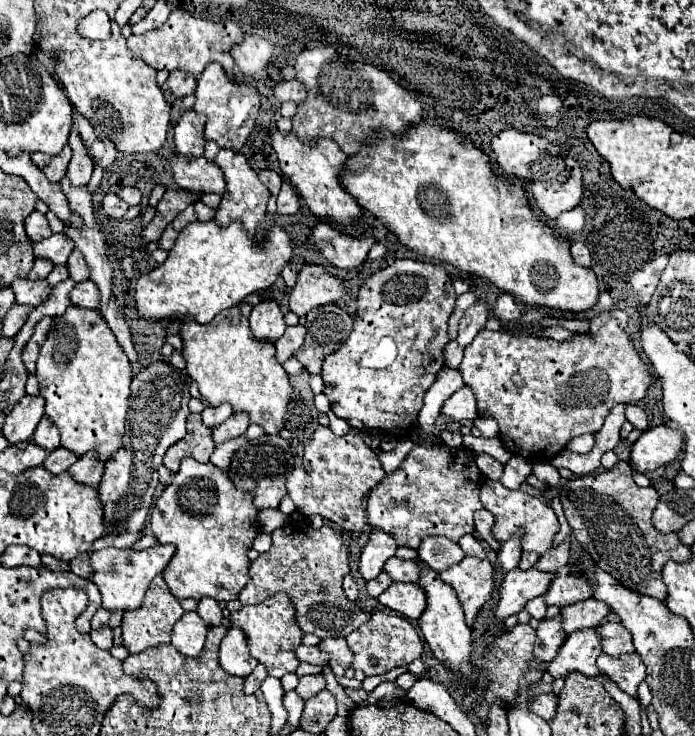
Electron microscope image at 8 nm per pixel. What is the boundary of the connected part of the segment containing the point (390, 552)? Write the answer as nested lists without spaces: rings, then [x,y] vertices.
[[[372,529],[370,539],[360,555],[360,575],[366,581],[378,577],[380,571],[384,569],[384,563],[390,557],[394,557],[396,549],[398,549],[398,545],[394,543],[394,539],[390,535],[386,535],[384,531]]]

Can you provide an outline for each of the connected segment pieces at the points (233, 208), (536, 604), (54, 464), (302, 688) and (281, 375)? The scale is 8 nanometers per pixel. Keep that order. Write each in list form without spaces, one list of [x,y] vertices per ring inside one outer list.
[[[220,149],[220,153],[216,155],[214,161],[224,171],[224,179],[226,179],[226,195],[222,197],[222,201],[218,205],[216,219],[222,225],[228,225],[230,221],[242,221],[246,231],[250,235],[254,235],[256,227],[260,225],[262,217],[266,215],[266,203],[268,203],[270,193],[260,183],[256,171],[248,165],[248,161],[246,161],[246,157],[242,153],[236,153],[236,151],[230,151],[230,149]]]
[[[536,597],[536,599],[528,601],[526,611],[528,611],[528,613],[534,617],[534,619],[542,621],[542,619],[546,617],[546,601],[544,601],[544,597]]]
[[[58,447],[56,451],[52,451],[52,453],[46,457],[44,467],[48,467],[50,473],[58,475],[58,473],[68,471],[68,467],[70,467],[72,463],[76,463],[76,461],[78,461],[78,455],[74,455],[72,451],[68,451],[68,449],[64,449],[64,447]]]
[[[318,673],[318,675],[306,675],[306,677],[300,679],[300,683],[296,687],[296,693],[306,701],[312,695],[320,693],[324,687],[326,687],[326,679],[324,679],[322,673]]]
[[[240,307],[216,315],[208,325],[194,323],[194,319],[182,319],[180,337],[184,341],[182,357],[188,375],[198,383],[202,397],[210,405],[230,403],[236,413],[248,413],[250,423],[264,427],[270,435],[284,427],[292,393],[288,375],[274,357],[274,345],[252,335],[248,319],[240,313]]]

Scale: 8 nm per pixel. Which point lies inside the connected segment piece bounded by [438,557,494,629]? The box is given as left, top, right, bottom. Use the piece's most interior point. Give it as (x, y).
(473, 579)

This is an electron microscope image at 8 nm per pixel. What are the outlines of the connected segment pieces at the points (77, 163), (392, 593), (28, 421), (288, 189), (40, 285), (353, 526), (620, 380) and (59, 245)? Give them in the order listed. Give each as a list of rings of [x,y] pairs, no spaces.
[[[72,129],[70,131],[70,147],[72,147],[72,161],[68,165],[68,177],[74,185],[82,185],[88,183],[92,177],[92,159],[88,155],[88,149],[84,145],[84,141],[80,139],[80,135]]]
[[[394,583],[378,597],[378,601],[406,619],[418,619],[426,609],[426,593],[418,583]]]
[[[24,395],[4,421],[4,431],[2,431],[4,437],[12,445],[30,441],[42,415],[44,415],[44,399],[40,395],[38,397]]]
[[[282,183],[282,189],[280,189],[276,201],[278,201],[280,215],[294,215],[300,209],[300,197],[290,183]]]
[[[16,279],[10,287],[14,289],[14,295],[16,295],[18,303],[34,305],[34,307],[44,303],[50,297],[50,293],[52,293],[52,287],[48,285],[46,279],[38,279],[38,281]]]
[[[318,427],[304,447],[300,465],[288,475],[286,487],[298,513],[306,517],[320,515],[348,531],[362,531],[366,525],[366,497],[384,475],[376,453],[364,443],[360,431],[350,429],[348,435],[336,437],[330,427]]]
[[[608,319],[598,333],[578,333],[568,341],[554,341],[532,335],[512,335],[508,331],[482,329],[470,345],[464,347],[464,359],[458,367],[466,387],[476,395],[478,415],[492,417],[500,425],[502,445],[512,455],[522,455],[530,463],[552,459],[566,443],[582,433],[598,433],[606,415],[618,403],[636,403],[646,397],[652,375],[636,353],[630,337],[618,327],[616,319]]]
[[[64,233],[34,243],[34,255],[50,259],[54,265],[66,265],[72,249],[74,249],[74,241],[68,239]]]

